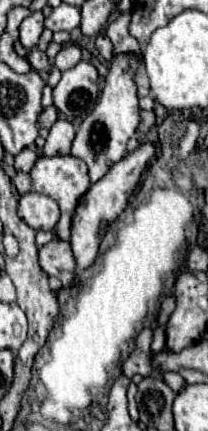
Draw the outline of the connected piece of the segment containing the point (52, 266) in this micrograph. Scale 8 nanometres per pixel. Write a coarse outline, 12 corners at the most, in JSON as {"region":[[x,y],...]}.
{"region":[[68,241],[40,247],[40,265],[70,289],[76,261]]}

